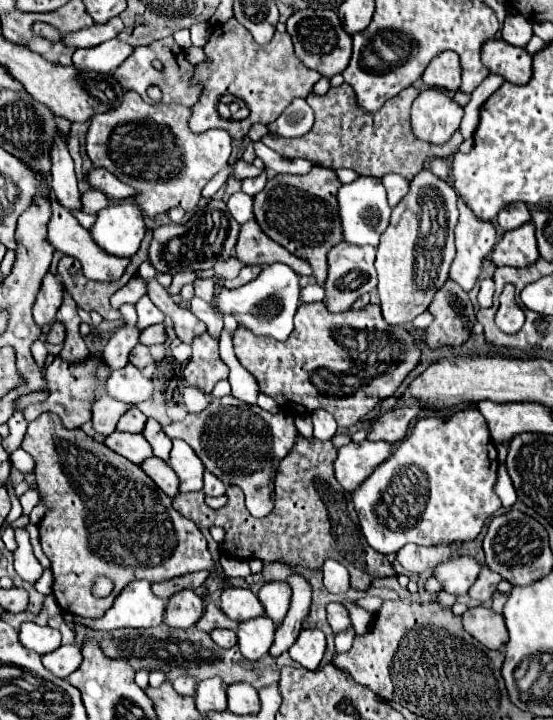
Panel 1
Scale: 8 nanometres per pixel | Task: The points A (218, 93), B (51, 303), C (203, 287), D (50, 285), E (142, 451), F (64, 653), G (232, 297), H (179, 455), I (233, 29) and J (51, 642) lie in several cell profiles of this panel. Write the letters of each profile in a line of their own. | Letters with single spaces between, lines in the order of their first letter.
A I
B D
C
E
F
G
H
J

